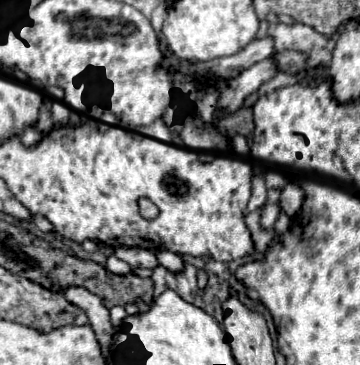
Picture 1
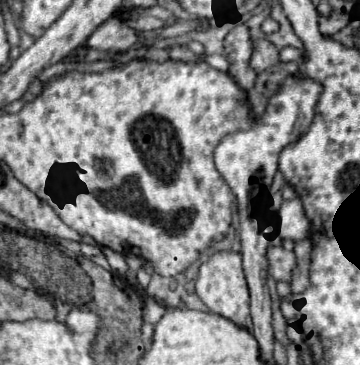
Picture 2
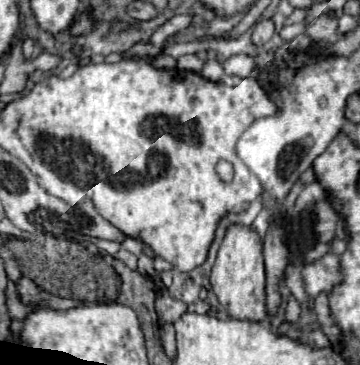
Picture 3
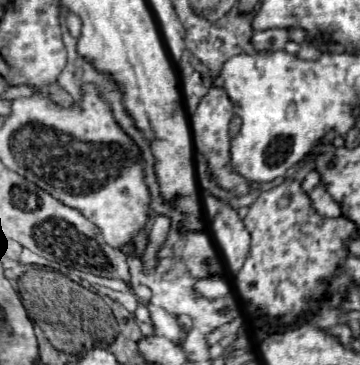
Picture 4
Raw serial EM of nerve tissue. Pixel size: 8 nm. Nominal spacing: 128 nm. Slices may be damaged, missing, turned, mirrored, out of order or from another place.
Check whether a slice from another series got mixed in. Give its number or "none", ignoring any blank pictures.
none

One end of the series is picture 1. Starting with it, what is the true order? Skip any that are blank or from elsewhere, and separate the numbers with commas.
1, 2, 3, 4

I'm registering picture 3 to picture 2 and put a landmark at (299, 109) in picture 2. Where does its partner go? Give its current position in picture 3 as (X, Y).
(325, 106)

